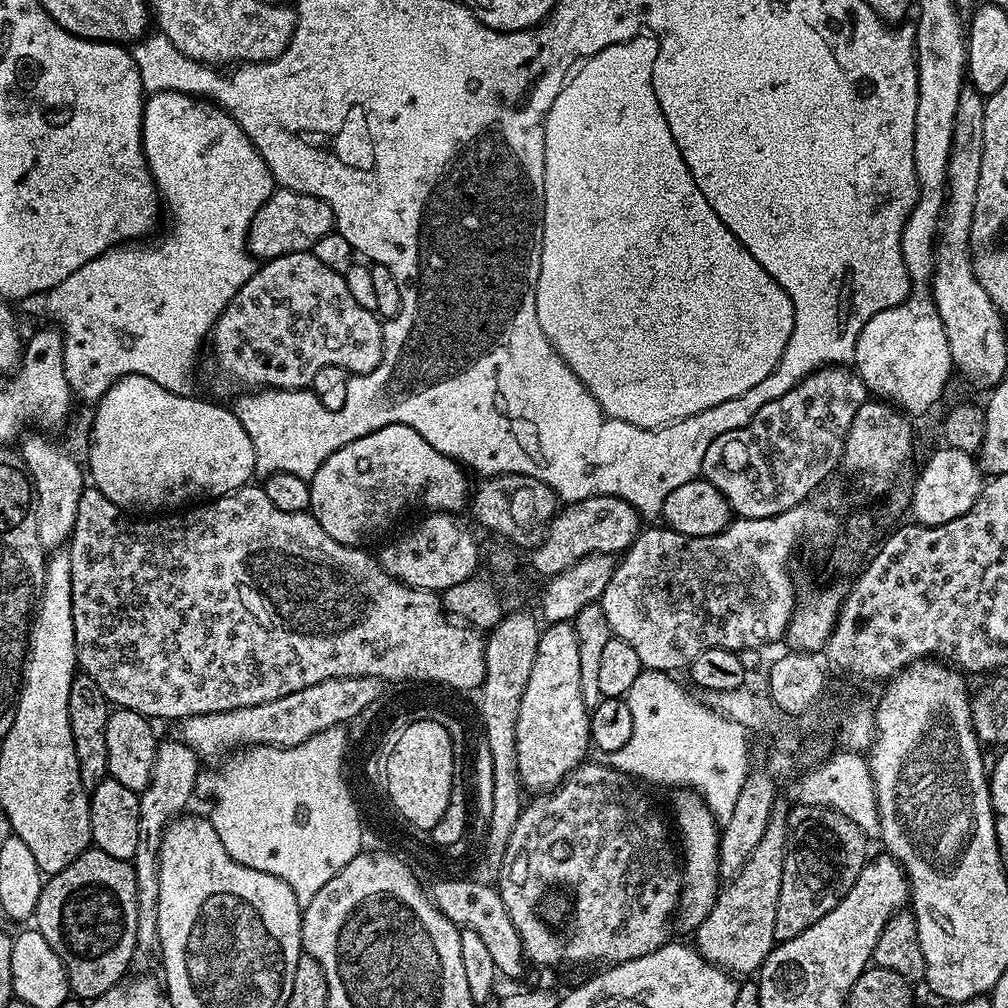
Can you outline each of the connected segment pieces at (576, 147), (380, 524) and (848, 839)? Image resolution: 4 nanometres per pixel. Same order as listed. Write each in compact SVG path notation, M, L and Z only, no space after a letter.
M641 34L635 36L632 40L608 46L606 50L600 50L598 54L588 57L564 81L558 98L554 98L554 106L550 106L550 110L544 119L544 163L542 165L544 229L542 230L540 273L538 274L538 286L536 287L538 326L542 326L542 334L546 334L546 338L552 343L552 351L557 352L564 359L566 366L570 366L570 370L574 370L574 374L580 379L580 384L598 402L598 406L603 412L610 418L630 422L630 426L638 426L639 428L664 428L667 424L685 420L694 414L702 414L702 410L710 410L710 406L722 406L722 402L730 402L730 398L738 398L738 394L746 394L746 390L751 390L754 386L758 386L758 382L762 382L764 378L770 378L772 371L780 364L782 354L786 350L786 342L790 342L790 334L794 330L794 306L792 305L792 300L786 294L786 290L782 286L778 286L778 282L774 278L770 278L770 274L766 274L766 270L757 262L754 254L750 254L750 250L746 250L746 246L742 246L742 242L738 242L736 235L724 225L722 218L718 218L718 214L714 214L710 202L706 202L706 194L702 194L702 190L698 190L698 186L682 158L682 150L678 150L678 142L674 142L674 134L670 134L666 114L662 114L662 106L658 106L658 98L652 81L654 62L658 58L659 49L660 42L655 35Z
M405 424L382 426L382 430L374 430L346 446L342 446L330 458L322 462L322 466L310 477L311 513L316 521L330 534L330 538L339 544L359 545L360 540L372 540L380 536L392 524L392 519L411 502L412 496L424 492L424 500L429 509L449 514L460 514L465 511L466 501L470 496L470 480L464 477L465 469L459 460L452 460L446 454L434 450L418 430Z
M797 803L798 806L788 814L788 845L786 846L786 858L782 866L782 890L778 894L778 918L774 922L774 934L777 941L789 940L802 930L806 930L818 918L830 914L842 898L856 885L858 874L870 859L868 852L869 837L864 835L846 814L838 814L838 810L830 810L813 804Z

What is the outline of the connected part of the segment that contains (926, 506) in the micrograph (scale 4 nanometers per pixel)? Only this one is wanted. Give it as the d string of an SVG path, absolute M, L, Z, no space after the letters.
M940 446L940 449L925 462L924 469L921 470L920 477L916 480L916 485L913 486L912 492L910 491L911 519L928 528L950 522L966 514L966 510L974 506L985 483L982 469L974 459L973 453Z

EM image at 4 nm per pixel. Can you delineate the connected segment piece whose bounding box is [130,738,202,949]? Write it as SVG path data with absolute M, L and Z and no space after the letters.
M161 739L156 745L156 757L150 774L150 782L139 793L140 817L138 818L138 850L130 861L136 879L138 898L138 930L136 943L141 949L157 947L158 930L158 874L160 873L160 843L168 825L185 811L184 808L196 796L196 778L202 771L201 763L190 746L180 739Z

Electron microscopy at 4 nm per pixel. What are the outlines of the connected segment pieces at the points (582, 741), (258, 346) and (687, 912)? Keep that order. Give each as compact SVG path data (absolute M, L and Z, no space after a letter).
M571 623L548 624L540 633L536 647L534 670L526 682L516 723L516 762L520 772L520 783L532 794L547 794L568 777L569 772L585 763L584 756L590 752L590 710L582 702L582 678L578 674L578 634Z
M309 250L263 261L257 267L255 274L242 286L242 290L238 290L238 294L234 294L234 298L230 298L228 305L220 311L220 316L212 325L210 348L211 344L212 361L208 364L208 376L212 379L213 386L220 392L240 394L245 390L263 390L266 388L307 389L312 383L314 374L318 374L318 370L322 370L326 366L345 368L350 374L363 374L374 370L374 366L378 366L378 362L384 356L384 324L381 317L377 316L375 312L366 310L362 306L358 306L358 302L354 302L354 298L350 294L350 286L346 286L341 273L330 270L330 266L322 266L322 262L318 262L318 258L314 258L314 254Z
M680 790L676 795L676 824L680 827L682 848L682 887L678 905L678 920L688 930L694 930L714 906L722 891L720 875L720 833L718 821L708 808L703 796L695 790Z

